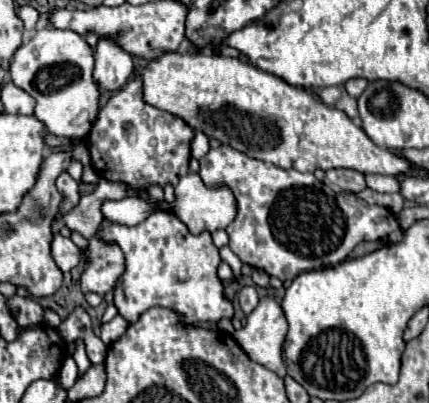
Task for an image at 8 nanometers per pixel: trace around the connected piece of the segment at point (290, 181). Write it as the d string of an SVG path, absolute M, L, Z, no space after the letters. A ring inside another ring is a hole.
M226 145L210 149L200 159L198 173L210 187L226 183L238 201L238 215L226 227L230 249L242 263L282 281L292 281L298 273L310 269L336 265L344 261L358 243L384 239L400 227L386 207L368 205L352 193L336 193L312 173L266 165Z

